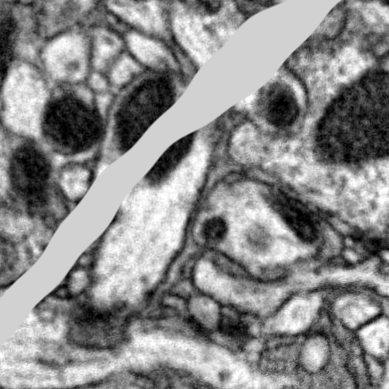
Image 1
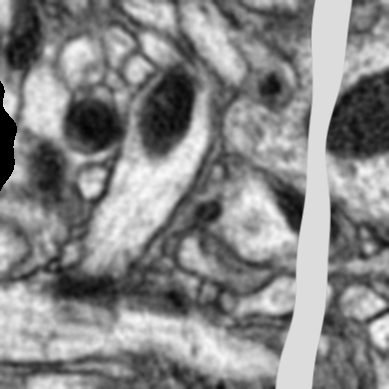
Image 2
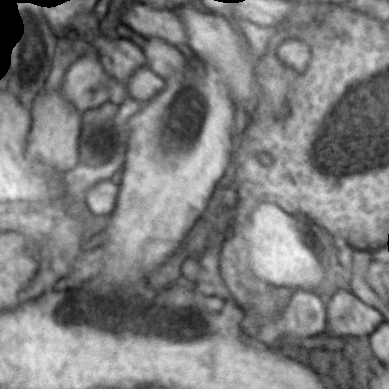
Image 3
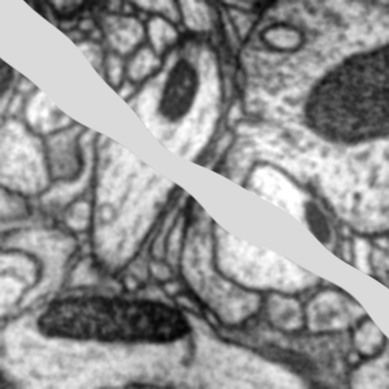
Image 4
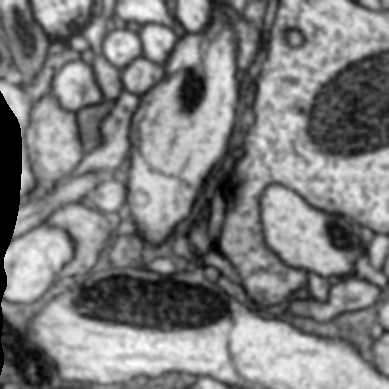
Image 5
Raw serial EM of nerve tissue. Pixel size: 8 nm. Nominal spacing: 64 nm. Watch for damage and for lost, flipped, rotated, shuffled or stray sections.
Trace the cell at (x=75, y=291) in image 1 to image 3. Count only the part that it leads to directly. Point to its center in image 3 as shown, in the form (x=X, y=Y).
(x=90, y=265)

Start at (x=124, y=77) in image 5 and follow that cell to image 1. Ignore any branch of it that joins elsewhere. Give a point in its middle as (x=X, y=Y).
(x=127, y=69)

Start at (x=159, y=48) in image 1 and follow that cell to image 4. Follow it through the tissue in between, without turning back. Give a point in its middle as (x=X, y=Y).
(x=162, y=34)

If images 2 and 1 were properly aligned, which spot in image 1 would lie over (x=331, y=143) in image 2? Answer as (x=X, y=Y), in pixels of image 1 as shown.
(x=320, y=156)

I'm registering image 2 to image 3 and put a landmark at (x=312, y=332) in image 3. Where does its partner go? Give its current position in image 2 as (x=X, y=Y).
(x=287, y=312)

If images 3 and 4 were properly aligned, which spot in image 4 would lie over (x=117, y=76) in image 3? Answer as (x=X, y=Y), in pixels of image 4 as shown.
(x=121, y=56)

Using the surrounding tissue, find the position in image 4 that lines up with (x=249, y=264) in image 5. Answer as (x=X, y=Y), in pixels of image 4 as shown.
(x=207, y=284)

